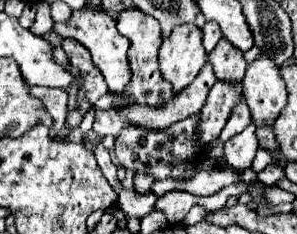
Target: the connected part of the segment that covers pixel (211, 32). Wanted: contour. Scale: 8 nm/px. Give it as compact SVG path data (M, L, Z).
M207 22L207 24L203 26L203 46L205 46L205 50L211 52L219 40L221 40L219 26L217 26L215 22Z

